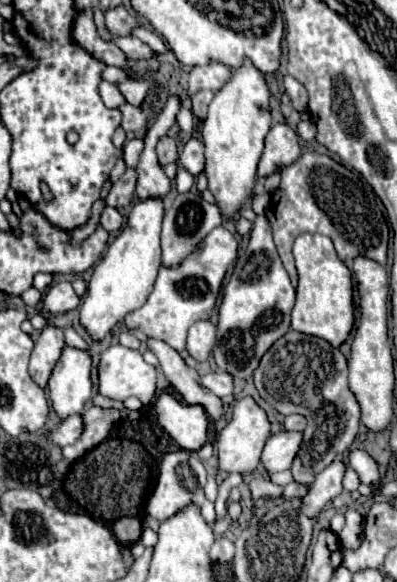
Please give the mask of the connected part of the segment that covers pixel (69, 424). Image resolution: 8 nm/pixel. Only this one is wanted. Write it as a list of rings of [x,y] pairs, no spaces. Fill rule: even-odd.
[[[75,414],[75,416],[61,420],[61,424],[57,428],[49,430],[45,434],[45,438],[57,446],[67,446],[67,444],[73,444],[81,432],[83,432],[83,420],[81,420],[81,416]]]

